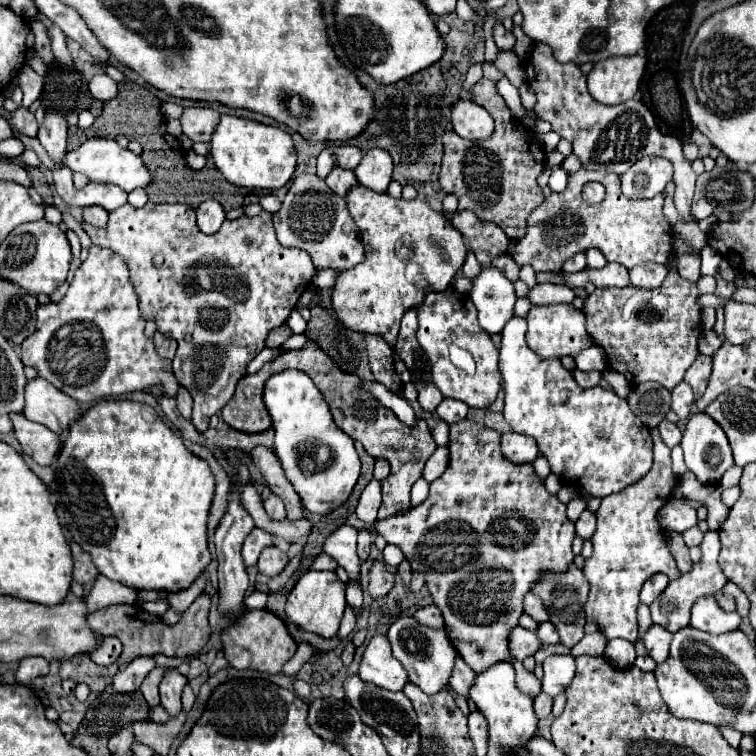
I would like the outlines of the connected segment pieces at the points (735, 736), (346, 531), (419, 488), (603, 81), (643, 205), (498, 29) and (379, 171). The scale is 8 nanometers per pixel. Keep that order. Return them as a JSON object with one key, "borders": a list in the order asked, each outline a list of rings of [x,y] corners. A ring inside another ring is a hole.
{"borders":[[[[721,726],[719,728],[721,730],[721,734],[723,734],[723,738],[733,746],[733,748],[739,748],[739,742],[741,742],[741,732],[737,732],[737,730],[733,730],[733,728],[729,728],[729,726]]],[[[343,524],[341,528],[337,528],[323,544],[323,552],[329,554],[331,558],[337,560],[339,566],[343,566],[349,574],[349,582],[361,582],[361,574],[359,574],[359,558],[355,552],[357,546],[357,530],[349,524]]],[[[419,478],[411,490],[411,506],[421,504],[421,500],[427,498],[427,494],[429,494],[429,482],[425,478]]],[[[611,56],[593,66],[587,76],[587,86],[591,96],[601,104],[619,104],[627,102],[639,90],[643,72],[645,72],[645,56]]],[[[579,170],[569,176],[563,192],[551,192],[527,222],[527,234],[515,244],[511,256],[519,266],[531,264],[537,272],[561,270],[563,262],[577,252],[597,248],[609,262],[617,262],[625,268],[633,268],[641,262],[669,264],[673,256],[673,230],[663,214],[665,192],[651,200],[629,200],[621,192],[621,180],[617,174],[607,170],[587,172]],[[587,182],[601,182],[607,188],[603,204],[587,204],[581,198],[581,188]],[[569,212],[569,214],[567,214]]],[[[501,22],[495,24],[493,36],[495,36],[495,44],[497,44],[497,48],[499,48],[501,52],[507,52],[507,50],[513,52],[513,48],[515,48],[515,36],[513,36],[513,32],[505,30]]],[[[371,148],[363,154],[359,166],[353,172],[355,176],[359,174],[359,184],[375,192],[385,192],[393,174],[391,156],[387,156],[387,152],[383,152],[381,148]]]]}

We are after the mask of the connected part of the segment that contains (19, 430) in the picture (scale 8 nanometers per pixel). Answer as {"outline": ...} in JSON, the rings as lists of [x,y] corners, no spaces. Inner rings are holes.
{"outline":[[[11,414],[15,426],[15,436],[21,442],[25,454],[29,454],[37,464],[51,466],[53,458],[61,450],[61,440],[47,426],[27,420],[23,414]]]}

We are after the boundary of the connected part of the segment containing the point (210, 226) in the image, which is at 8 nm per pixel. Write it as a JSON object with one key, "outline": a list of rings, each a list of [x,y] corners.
{"outline":[[[207,200],[201,202],[197,208],[197,226],[205,234],[213,234],[219,230],[219,226],[225,220],[225,212],[217,200]]]}

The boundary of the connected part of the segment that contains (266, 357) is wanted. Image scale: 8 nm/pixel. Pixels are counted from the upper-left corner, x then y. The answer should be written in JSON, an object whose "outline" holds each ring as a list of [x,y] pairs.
{"outline":[[[263,348],[251,362],[249,362],[249,374],[257,372],[261,366],[265,366],[267,362],[275,360],[281,354],[281,350],[273,350],[273,348]]]}

